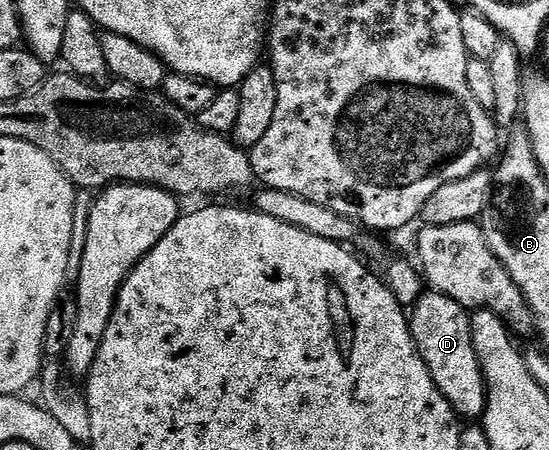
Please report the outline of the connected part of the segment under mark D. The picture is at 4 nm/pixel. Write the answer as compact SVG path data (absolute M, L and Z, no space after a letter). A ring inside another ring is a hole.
M435 291L421 292L415 305L410 309L410 328L412 344L418 347L420 359L426 363L428 376L434 379L436 392L444 396L450 403L453 414L460 417L483 418L484 408L488 402L488 384L484 381L484 372L478 359L478 351L474 351L472 338L472 319L469 310L463 309L458 302Z

